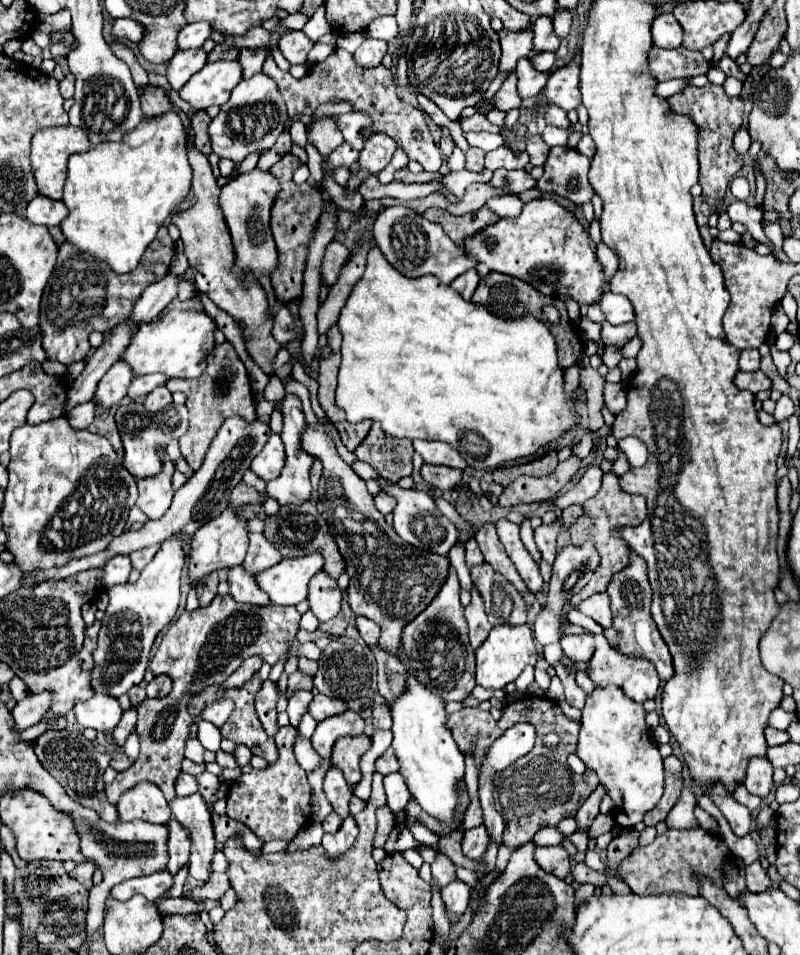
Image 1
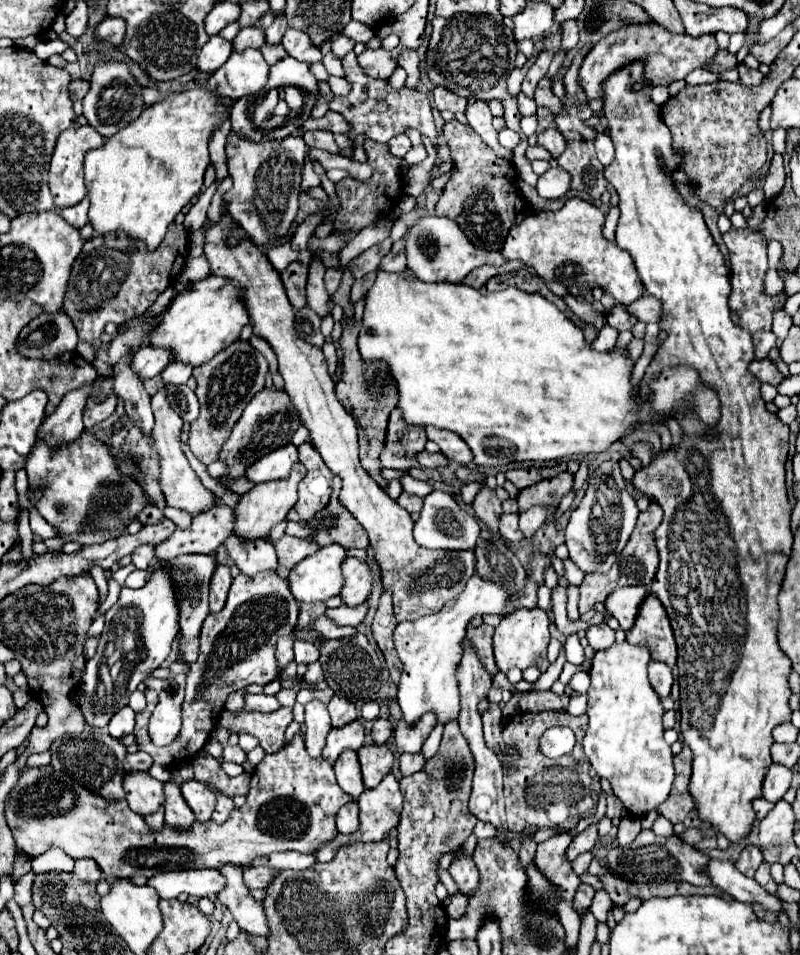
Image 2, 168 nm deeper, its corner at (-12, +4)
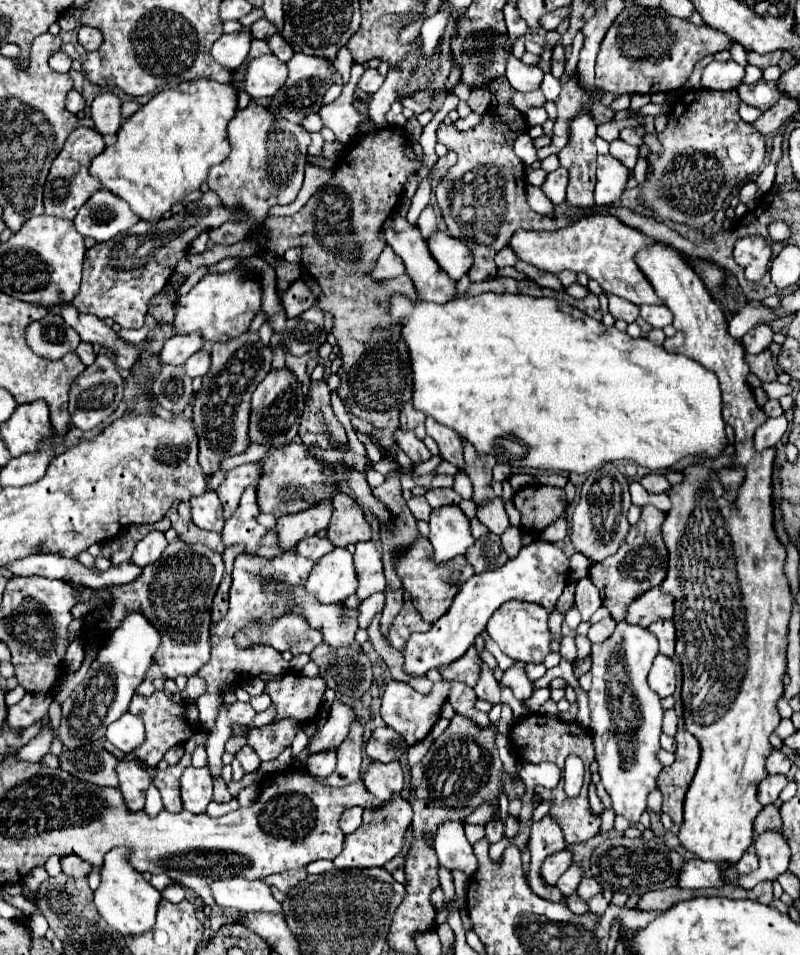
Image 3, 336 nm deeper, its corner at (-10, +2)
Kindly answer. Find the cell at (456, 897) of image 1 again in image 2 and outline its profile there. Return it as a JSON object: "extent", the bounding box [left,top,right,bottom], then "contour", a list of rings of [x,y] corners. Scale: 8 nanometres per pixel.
{"extent":[448,848,480,894],"contour":[[[460,848],[454,850],[454,852],[456,852],[456,854],[454,854],[454,858],[452,858],[452,864],[450,864],[448,872],[450,872],[450,876],[454,878],[454,882],[458,884],[460,892],[462,892],[462,894],[468,894],[470,890],[474,890],[474,888],[478,886],[478,878],[480,878],[480,876],[478,876],[478,868],[476,868],[472,856],[462,854]]]}

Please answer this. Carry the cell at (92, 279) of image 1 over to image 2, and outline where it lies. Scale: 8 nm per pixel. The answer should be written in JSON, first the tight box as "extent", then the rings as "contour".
{"extent":[62,224,188,348],"contour":[[[178,224],[168,226],[168,234],[158,250],[148,250],[138,240],[132,240],[132,246],[140,246],[140,250],[120,250],[118,240],[132,238],[124,232],[118,232],[116,236],[102,234],[86,240],[82,254],[74,262],[70,290],[66,292],[66,300],[62,306],[62,310],[66,310],[66,314],[72,318],[80,340],[92,342],[96,348],[100,346],[100,336],[106,322],[128,322],[142,316],[154,304],[154,300],[170,286],[180,268],[180,262],[188,252],[188,232]]]}

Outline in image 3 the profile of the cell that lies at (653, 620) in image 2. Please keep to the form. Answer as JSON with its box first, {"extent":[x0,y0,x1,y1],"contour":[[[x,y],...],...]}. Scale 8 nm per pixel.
{"extent":[648,620,674,658],"contour":[[[670,620],[664,622],[654,622],[648,630],[652,630],[652,634],[658,638],[660,642],[660,652],[668,658],[674,656],[674,624]]]}

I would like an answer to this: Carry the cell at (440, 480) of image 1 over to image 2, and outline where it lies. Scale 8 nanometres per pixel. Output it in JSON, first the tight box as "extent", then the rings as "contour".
{"extent":[416,450,448,470],"contour":[[[426,450],[418,452],[416,456],[418,456],[418,462],[420,462],[422,468],[432,468],[432,470],[446,468],[446,462],[448,462],[446,456],[442,456],[442,454],[430,454],[430,452],[426,452]]]}

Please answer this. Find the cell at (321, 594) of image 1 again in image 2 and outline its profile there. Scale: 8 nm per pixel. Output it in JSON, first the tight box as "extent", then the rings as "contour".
{"extent":[340,558,372,606],"contour":[[[346,558],[342,564],[342,576],[344,576],[344,588],[340,596],[344,604],[358,606],[366,602],[366,598],[372,592],[372,572],[368,562],[358,558]]]}

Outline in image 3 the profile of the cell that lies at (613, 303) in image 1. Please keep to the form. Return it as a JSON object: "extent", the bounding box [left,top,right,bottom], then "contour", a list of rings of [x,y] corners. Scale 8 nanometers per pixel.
{"extent":[640,306,672,328],"contour":[[[640,306],[640,316],[654,328],[664,328],[672,324],[672,312],[666,306]]]}

